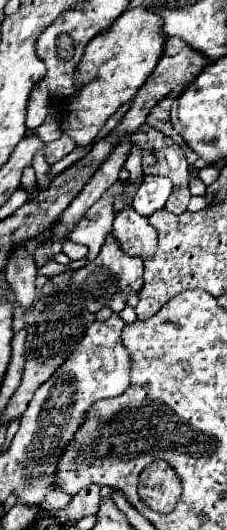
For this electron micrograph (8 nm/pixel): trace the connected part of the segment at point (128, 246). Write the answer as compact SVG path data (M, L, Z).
M127 206L115 216L113 238L117 238L127 256L137 256L143 260L155 256L157 250L155 228L149 224L145 216L137 214L131 206Z

